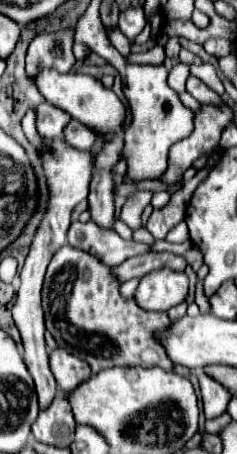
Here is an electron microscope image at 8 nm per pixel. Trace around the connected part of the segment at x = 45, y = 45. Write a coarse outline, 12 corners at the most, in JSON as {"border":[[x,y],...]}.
{"border":[[75,28],[37,34],[27,48],[27,74],[75,64]]}

